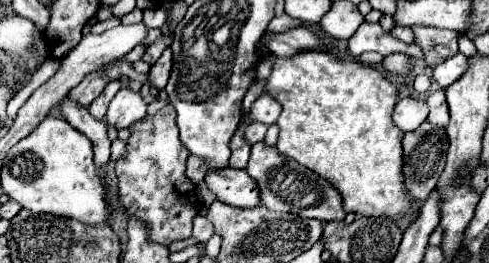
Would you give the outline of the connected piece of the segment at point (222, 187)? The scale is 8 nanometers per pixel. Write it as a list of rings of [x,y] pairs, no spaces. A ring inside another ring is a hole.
[[[231,169],[225,171],[209,171],[205,175],[207,187],[217,195],[219,201],[233,207],[259,207],[259,187],[247,171]]]

